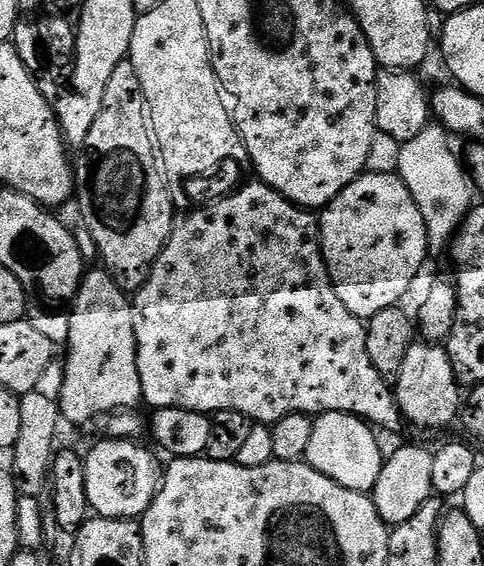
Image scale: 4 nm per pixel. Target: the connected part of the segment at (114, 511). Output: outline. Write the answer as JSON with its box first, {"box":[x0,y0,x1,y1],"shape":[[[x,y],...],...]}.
{"box":[85,439,161,521],"shape":[[[102,439],[91,450],[85,453],[85,495],[89,495],[91,513],[129,521],[142,518],[145,510],[153,503],[161,484],[161,464],[139,441],[121,441],[118,439]]]}

